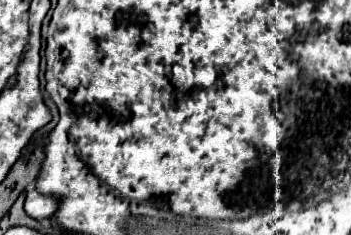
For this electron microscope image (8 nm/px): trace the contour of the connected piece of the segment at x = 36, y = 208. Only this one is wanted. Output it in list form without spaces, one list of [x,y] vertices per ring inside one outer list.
[[[32,187],[28,189],[24,209],[32,219],[50,219],[56,215],[58,205],[60,205],[58,195],[42,195]]]

